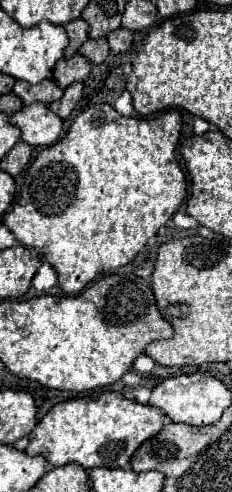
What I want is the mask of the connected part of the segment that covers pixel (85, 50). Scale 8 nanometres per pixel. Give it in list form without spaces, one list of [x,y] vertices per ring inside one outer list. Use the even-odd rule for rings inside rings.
[[[106,37],[102,39],[88,39],[82,47],[80,47],[80,53],[90,59],[90,63],[102,63],[106,61],[108,53],[110,53],[110,47],[108,47],[108,41]]]

